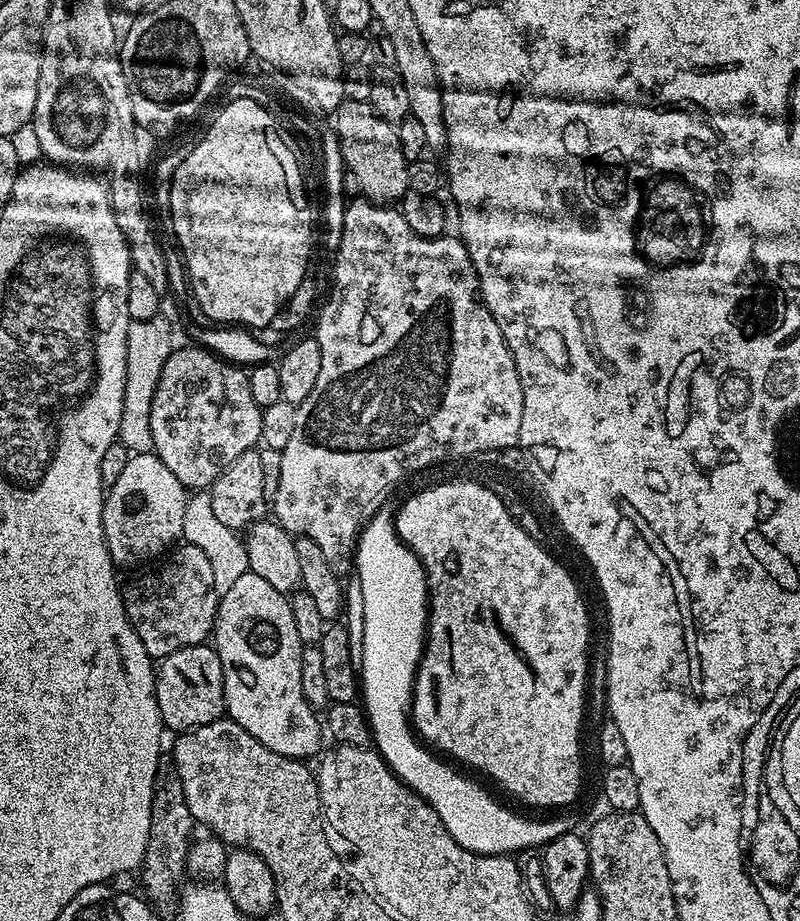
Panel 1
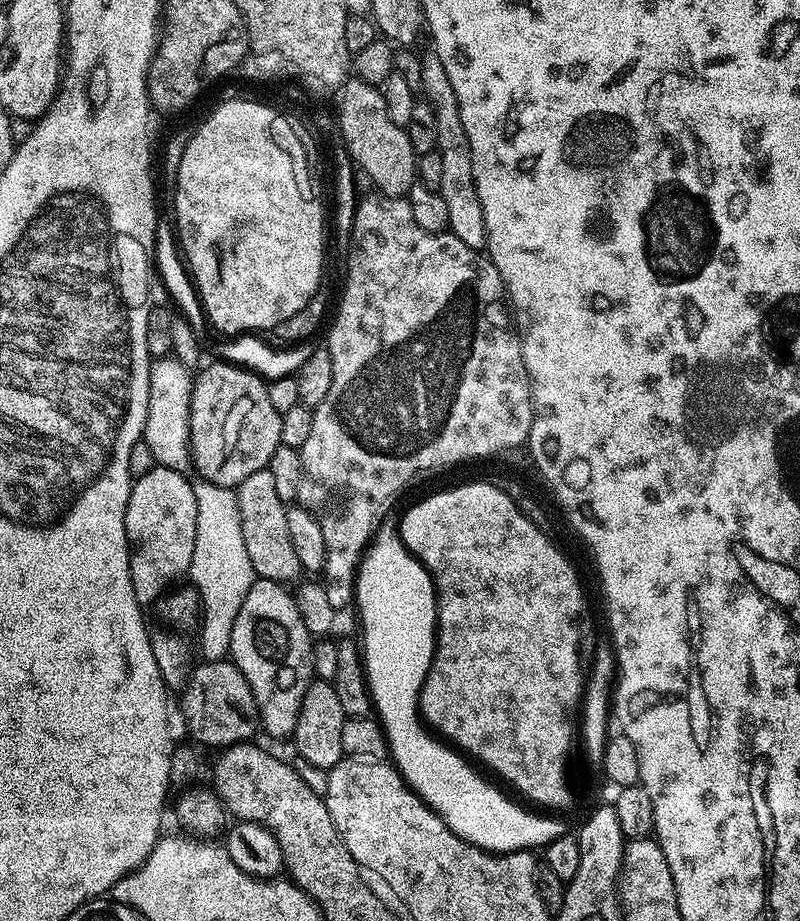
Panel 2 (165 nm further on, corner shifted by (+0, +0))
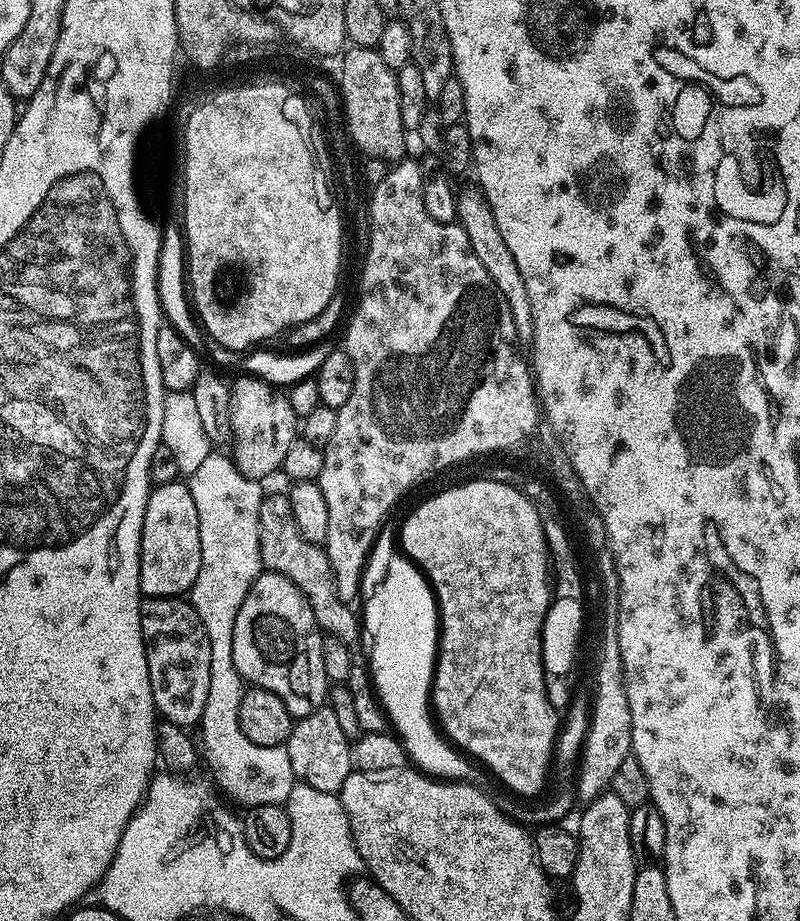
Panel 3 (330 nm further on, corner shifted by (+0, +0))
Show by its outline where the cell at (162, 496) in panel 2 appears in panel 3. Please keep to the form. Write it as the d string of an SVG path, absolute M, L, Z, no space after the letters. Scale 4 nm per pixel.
M187 483L157 484L148 493L140 531L140 591L145 597L191 593L202 566L202 538L198 534L198 510Z

